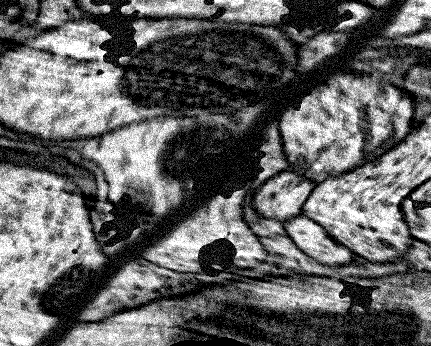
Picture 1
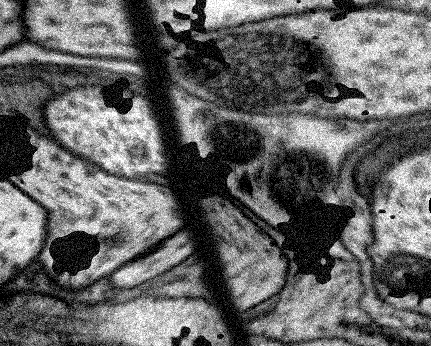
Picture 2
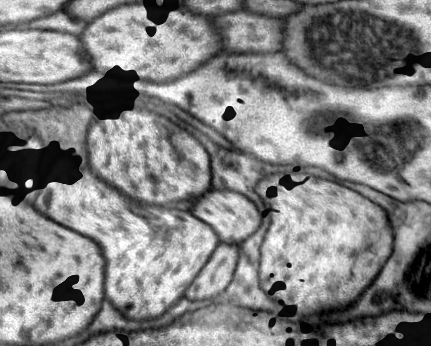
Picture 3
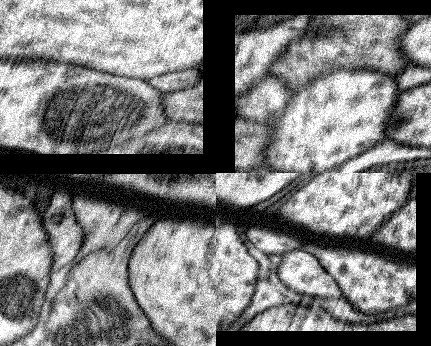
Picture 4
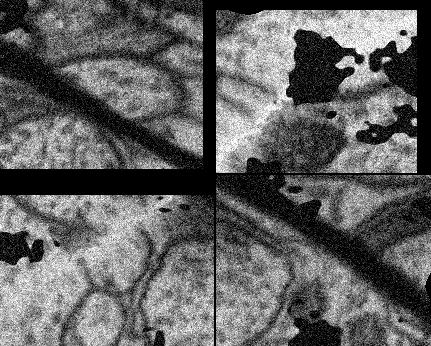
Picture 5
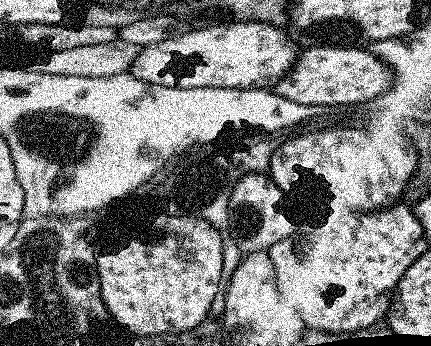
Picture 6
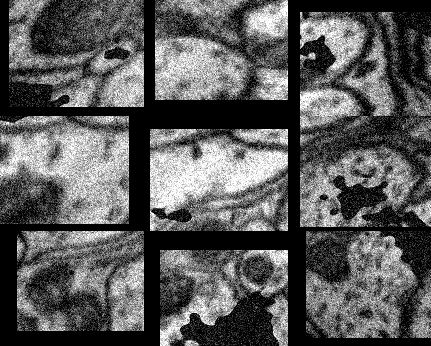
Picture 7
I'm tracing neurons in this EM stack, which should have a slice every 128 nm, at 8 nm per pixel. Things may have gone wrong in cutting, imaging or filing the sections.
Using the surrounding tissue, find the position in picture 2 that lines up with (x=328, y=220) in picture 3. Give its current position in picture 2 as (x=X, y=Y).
(x=229, y=254)

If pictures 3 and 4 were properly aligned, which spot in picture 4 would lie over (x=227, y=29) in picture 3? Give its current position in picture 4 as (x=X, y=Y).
(x=285, y=136)

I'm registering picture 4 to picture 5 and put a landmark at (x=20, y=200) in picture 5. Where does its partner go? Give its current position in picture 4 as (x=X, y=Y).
(x=398, y=214)

